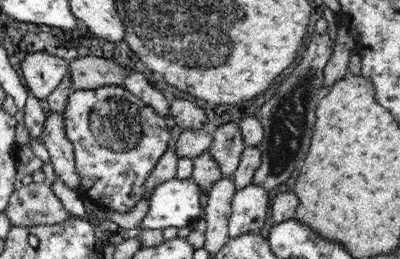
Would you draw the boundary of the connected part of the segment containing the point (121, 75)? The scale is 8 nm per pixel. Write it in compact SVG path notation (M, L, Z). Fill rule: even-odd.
M85 56L76 60L67 61L68 74L70 74L71 93L76 90L83 90L106 85L120 86L127 76L127 68L112 63L111 60Z

